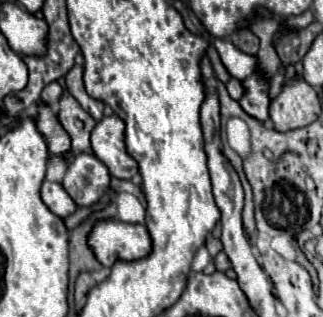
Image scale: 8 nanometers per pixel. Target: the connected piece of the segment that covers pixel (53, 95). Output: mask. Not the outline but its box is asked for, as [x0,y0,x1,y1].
[41,83,63,105]

